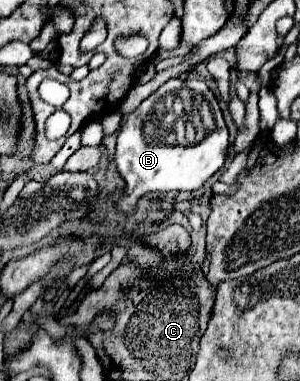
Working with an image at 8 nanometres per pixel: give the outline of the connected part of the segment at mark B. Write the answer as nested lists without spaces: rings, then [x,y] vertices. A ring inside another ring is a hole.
[[[172,78],[150,94],[128,118],[118,134],[116,166],[126,180],[126,198],[122,212],[129,216],[135,211],[140,196],[146,192],[192,192],[202,188],[228,158],[228,128],[220,114],[220,106],[206,82],[198,78]],[[162,100],[162,112],[150,112]],[[200,102],[208,102],[214,118],[214,128],[206,134],[186,134],[186,122],[176,120],[176,110],[198,110]]]

